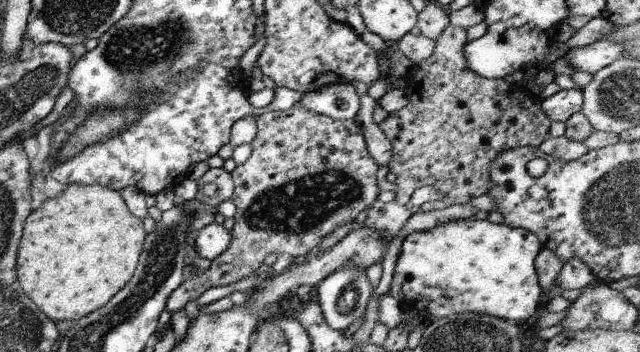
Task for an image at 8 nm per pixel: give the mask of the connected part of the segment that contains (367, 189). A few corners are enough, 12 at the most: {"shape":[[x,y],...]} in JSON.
{"shape":[[255,117],[230,172],[229,245],[166,299],[300,258],[371,207],[360,125]]}

